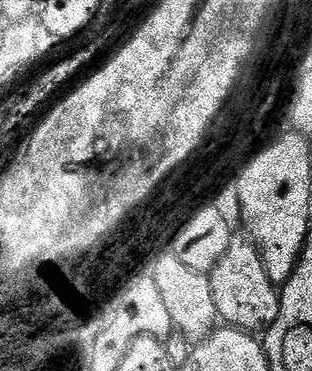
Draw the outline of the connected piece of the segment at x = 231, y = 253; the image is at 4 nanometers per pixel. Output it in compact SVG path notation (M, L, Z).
M234 238L222 254L222 258L212 267L212 271L207 273L210 288L213 290L214 306L217 308L218 317L225 325L232 328L240 328L243 332L253 334L263 333L278 318L280 309L281 289L278 284L272 281L273 273L264 264L264 257L257 245L251 239Z

